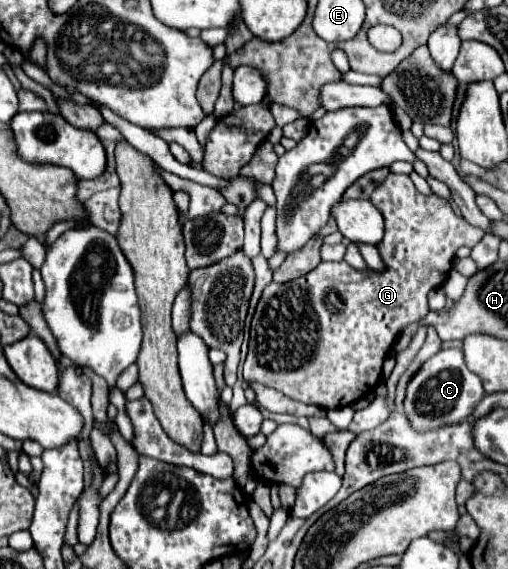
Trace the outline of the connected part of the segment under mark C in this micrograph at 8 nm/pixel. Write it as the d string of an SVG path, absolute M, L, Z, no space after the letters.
M441 349L437 355L433 355L429 361L423 363L423 367L417 371L417 375L409 381L407 397L405 397L405 413L409 415L409 421L415 429L427 431L437 429L449 423L461 423L471 413L473 407L483 399L483 383L477 375L473 375L463 359L461 349Z

